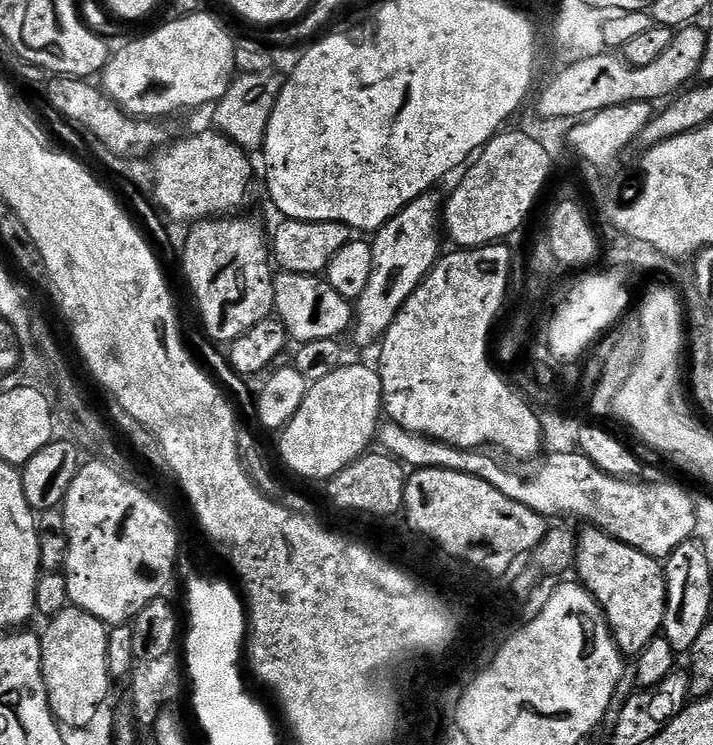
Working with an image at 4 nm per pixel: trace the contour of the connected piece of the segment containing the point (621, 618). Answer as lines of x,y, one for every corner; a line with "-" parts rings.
584,526
579,529
576,542
576,559
574,572
579,583
587,588
588,593
600,603
600,609
604,611
604,617
608,619
608,625
612,627
612,636
616,639
616,645
625,657
635,658
650,644
655,636
661,635
664,627
664,615
667,606
667,578
665,565
652,556
642,554
642,550
634,550
626,546
621,540
602,531
595,526

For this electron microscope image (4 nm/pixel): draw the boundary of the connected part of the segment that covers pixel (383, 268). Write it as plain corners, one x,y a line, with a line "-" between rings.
435,191
424,192
414,202
407,204
392,220
381,226
371,241
374,254
374,270
370,270
370,282
366,290
354,302
354,319
350,329
350,337
360,348
368,348
383,337
384,331
391,326
400,307
410,298
410,294
428,276
429,270
434,267
442,255
440,236
442,240
442,200
436,197

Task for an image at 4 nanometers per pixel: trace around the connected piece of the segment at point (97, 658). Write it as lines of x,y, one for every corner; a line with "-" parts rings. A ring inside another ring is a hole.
69,606
49,619
45,632
41,633
43,681
46,682
47,698
57,723
83,729
96,713
98,705
109,699
112,677
107,666
107,638
109,629
101,620
86,614
80,608

